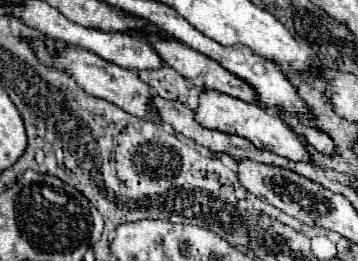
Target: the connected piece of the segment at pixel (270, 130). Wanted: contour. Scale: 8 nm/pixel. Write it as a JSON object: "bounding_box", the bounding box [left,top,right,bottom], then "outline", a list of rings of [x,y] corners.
{"bounding_box":[196,91,312,161],"outline":[[[204,91],[200,95],[200,107],[196,109],[196,121],[208,129],[218,129],[230,135],[240,135],[248,141],[252,141],[258,149],[266,149],[272,151],[276,155],[282,155],[290,161],[312,161],[306,145],[302,143],[302,139],[292,131],[292,127],[280,119],[278,115],[262,109],[256,103],[246,103],[242,99],[218,93],[218,91]]]}

